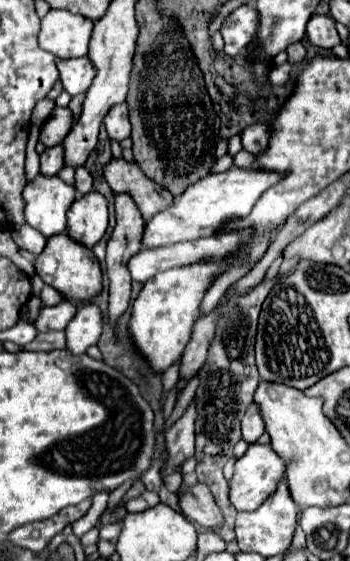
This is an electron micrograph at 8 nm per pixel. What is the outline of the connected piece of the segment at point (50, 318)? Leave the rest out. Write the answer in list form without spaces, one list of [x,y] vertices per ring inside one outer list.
[[[64,300],[56,306],[50,308],[42,308],[34,326],[38,328],[38,332],[46,332],[46,330],[64,330],[68,320],[76,314],[76,304]]]

